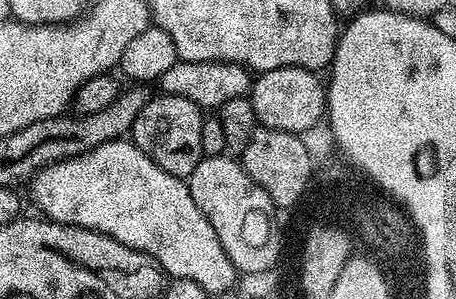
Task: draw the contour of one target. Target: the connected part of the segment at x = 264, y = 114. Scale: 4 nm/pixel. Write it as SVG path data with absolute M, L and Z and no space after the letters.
M277 68L261 73L253 81L249 94L259 125L272 130L306 134L309 128L316 127L320 122L323 123L326 110L326 90L323 81L318 81L318 78L320 78L318 72L309 72L306 68Z

